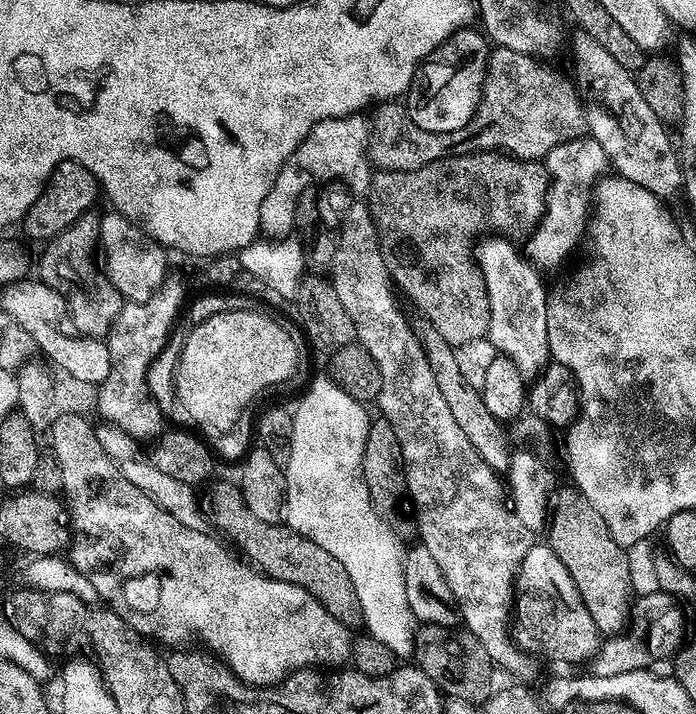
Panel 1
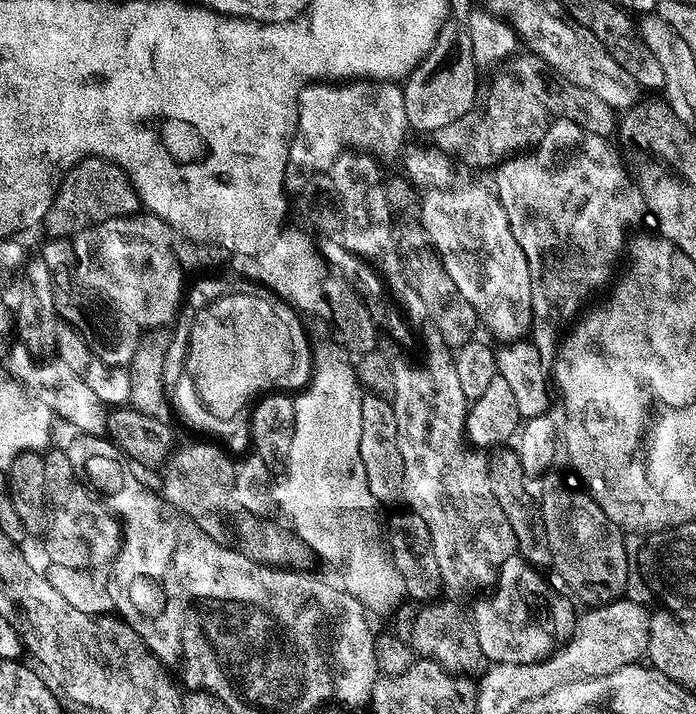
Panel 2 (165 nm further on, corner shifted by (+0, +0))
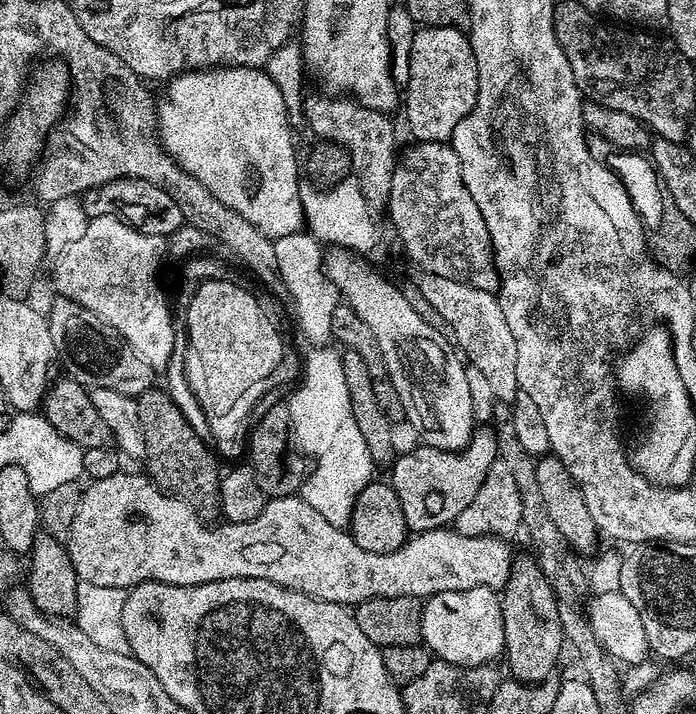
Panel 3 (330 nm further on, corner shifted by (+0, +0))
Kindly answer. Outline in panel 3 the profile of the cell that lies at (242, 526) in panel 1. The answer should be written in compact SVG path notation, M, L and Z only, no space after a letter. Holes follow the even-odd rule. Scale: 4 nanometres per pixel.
M160 386L147 388L141 396L136 397L138 406L138 418L142 422L142 434L146 434L146 454L143 463L148 464L147 475L153 484L157 484L161 490L169 496L177 496L179 500L188 501L188 505L193 512L204 518L216 516L220 507L220 478L221 469L216 469L218 456L211 447L204 445L204 440L192 429L192 424L188 421L188 412L179 408L172 400L171 394Z

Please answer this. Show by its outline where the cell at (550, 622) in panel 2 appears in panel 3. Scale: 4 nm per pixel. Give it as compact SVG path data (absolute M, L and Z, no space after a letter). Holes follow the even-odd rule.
M471 588L461 592L439 592L427 597L422 607L422 643L435 659L445 660L447 664L461 664L463 668L476 668L479 664L492 664L505 655L503 610L497 589Z

